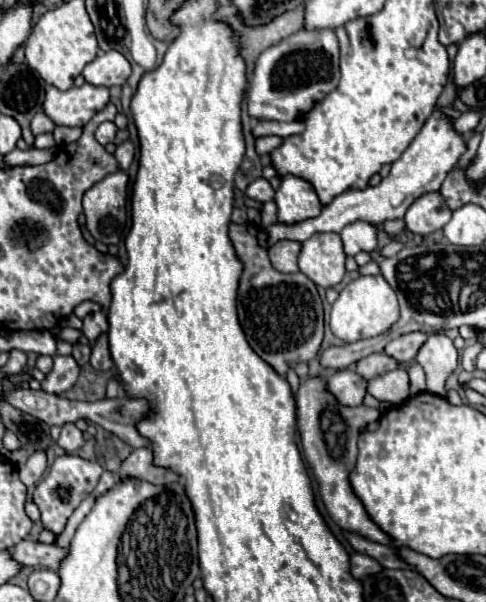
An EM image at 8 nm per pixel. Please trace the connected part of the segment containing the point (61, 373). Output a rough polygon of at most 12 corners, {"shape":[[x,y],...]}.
{"shape":[[55,355],[41,387],[47,393],[71,389],[79,377],[71,355]]}

